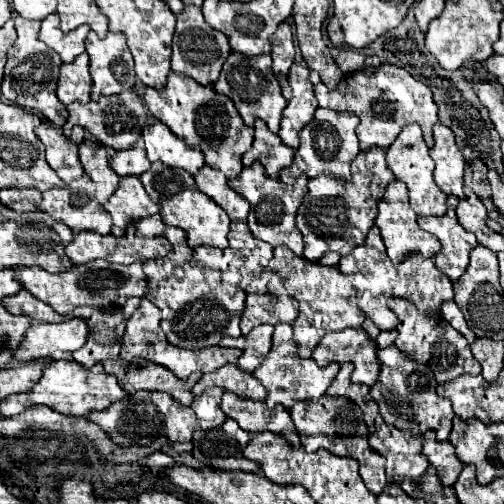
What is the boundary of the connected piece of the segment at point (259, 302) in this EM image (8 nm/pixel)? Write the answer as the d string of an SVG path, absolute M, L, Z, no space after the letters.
M246 295L246 307L242 311L240 329L242 335L248 335L256 323L292 323L296 319L296 309L290 297L274 299L270 295Z

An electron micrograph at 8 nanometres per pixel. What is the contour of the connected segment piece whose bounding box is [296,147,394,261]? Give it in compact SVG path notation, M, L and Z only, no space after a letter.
M372 147L370 151L362 151L352 161L352 179L350 181L336 181L336 177L316 177L308 181L308 193L304 195L304 201L300 203L296 211L296 227L304 237L304 257L312 261L320 261L328 251L334 251L338 255L350 255L356 245L362 245L366 241L368 229L374 225L376 217L376 205L380 203L380 197L384 195L386 185L392 181L392 171L386 165L384 149Z

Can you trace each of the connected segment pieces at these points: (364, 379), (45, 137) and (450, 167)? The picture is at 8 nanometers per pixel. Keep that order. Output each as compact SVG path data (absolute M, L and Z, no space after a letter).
M362 327L358 329L344 329L336 333L326 333L322 341L316 345L312 359L326 367L330 363L354 363L352 381L360 385L372 387L378 377L376 369L376 345L368 339Z
M48 123L38 125L34 133L46 147L46 163L66 185L84 175L84 169L80 169L80 161L76 157L78 147L72 145L68 137L64 137L56 127Z
M434 125L434 141L436 145L430 149L430 157L436 163L434 183L446 193L464 199L462 191L462 175L464 175L464 159L460 149L454 143L454 133L442 125Z

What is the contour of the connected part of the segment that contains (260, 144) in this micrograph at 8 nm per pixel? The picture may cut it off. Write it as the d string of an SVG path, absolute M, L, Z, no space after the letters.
M264 121L254 123L254 143L252 149L242 155L242 165L248 167L254 161L264 165L264 173L268 177L278 177L278 171L292 163L294 151L286 147L278 135L274 135Z

